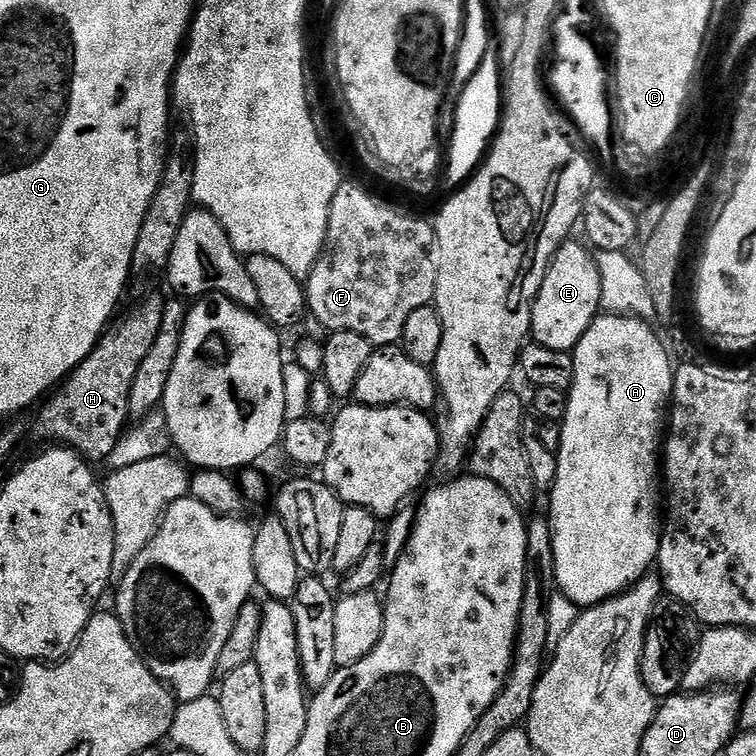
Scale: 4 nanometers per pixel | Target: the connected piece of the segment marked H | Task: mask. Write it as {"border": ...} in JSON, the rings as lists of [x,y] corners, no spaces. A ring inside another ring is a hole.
{"border":[[[148,296],[120,321],[117,319],[92,347],[90,355],[47,397],[40,421],[34,424],[35,431],[37,428],[48,442],[79,452],[89,462],[107,461],[129,423],[130,386],[134,386],[134,374],[138,374],[138,366],[142,366],[162,330],[164,305],[163,299]]]}

